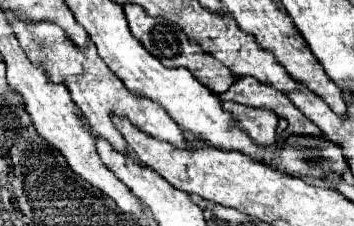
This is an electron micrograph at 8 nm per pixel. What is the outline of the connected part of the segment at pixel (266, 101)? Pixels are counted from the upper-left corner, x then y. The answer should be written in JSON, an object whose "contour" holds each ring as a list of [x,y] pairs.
{"contour":[[[241,77],[229,87],[229,91],[221,93],[219,97],[241,105],[271,109],[279,117],[285,117],[289,121],[289,129],[283,133],[283,137],[277,139],[277,145],[281,145],[285,137],[291,137],[291,135],[311,135],[311,137],[321,135],[321,131],[311,121],[307,121],[303,113],[279,89],[259,83],[255,77]]]}

